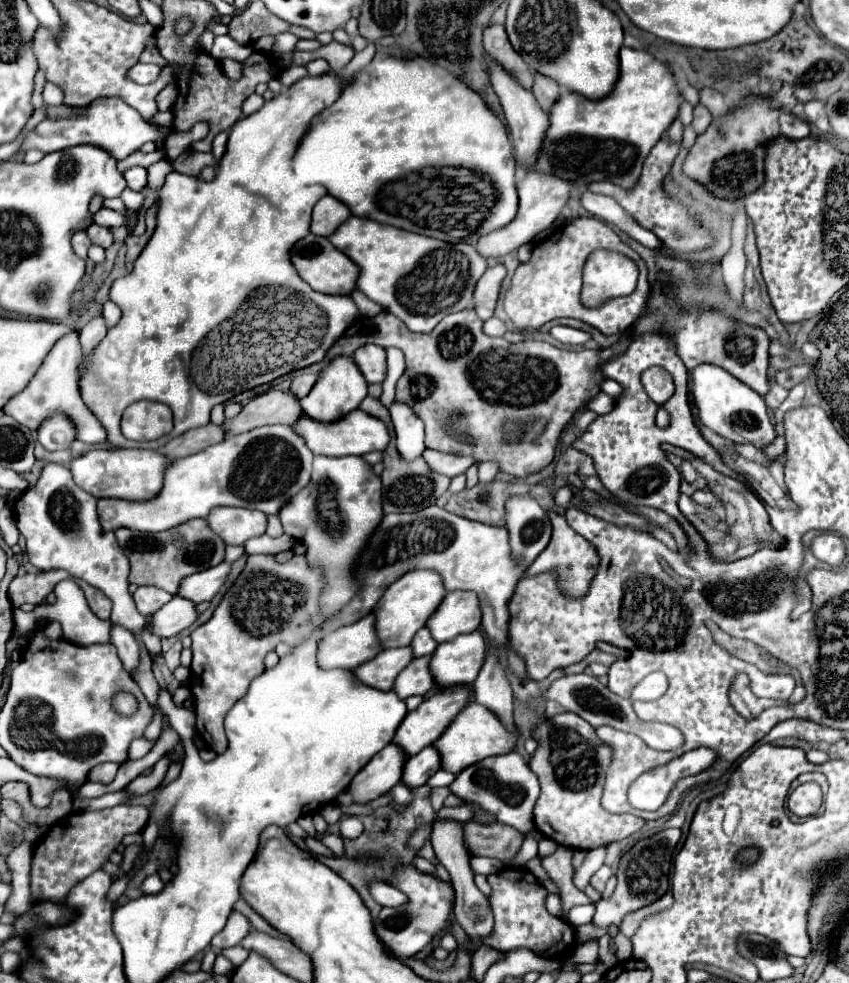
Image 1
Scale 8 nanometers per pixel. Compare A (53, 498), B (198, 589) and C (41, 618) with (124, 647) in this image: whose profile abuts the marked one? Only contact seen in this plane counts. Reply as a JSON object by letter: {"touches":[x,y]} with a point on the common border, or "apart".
{"A":{"touches":[124,628]},"B":"apart","C":{"touches":[110,632]}}

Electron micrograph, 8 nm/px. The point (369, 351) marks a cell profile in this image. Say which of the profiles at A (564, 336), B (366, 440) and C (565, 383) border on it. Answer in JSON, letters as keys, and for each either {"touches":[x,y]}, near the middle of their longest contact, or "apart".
{"A":"apart","B":"apart","C":{"touches":[357,348]}}

